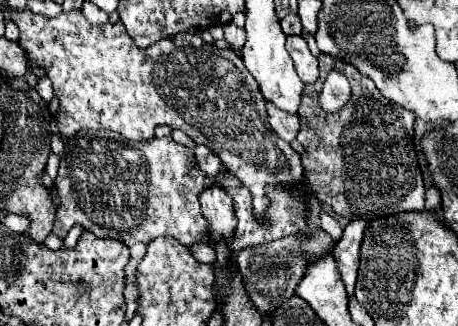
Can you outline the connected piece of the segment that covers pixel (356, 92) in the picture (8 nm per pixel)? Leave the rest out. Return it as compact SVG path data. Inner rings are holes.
M319 55L321 77L333 69L339 69L339 65L351 83L351 99L341 111L325 113L319 107L317 99L323 79L313 85L305 85L301 93L301 129L297 141L305 147L301 163L315 197L325 205L331 205L335 215L349 221L371 221L377 217L391 217L407 211L423 213L425 185L413 147L415 115L381 97L373 81L363 77L353 65L343 63L333 55Z

